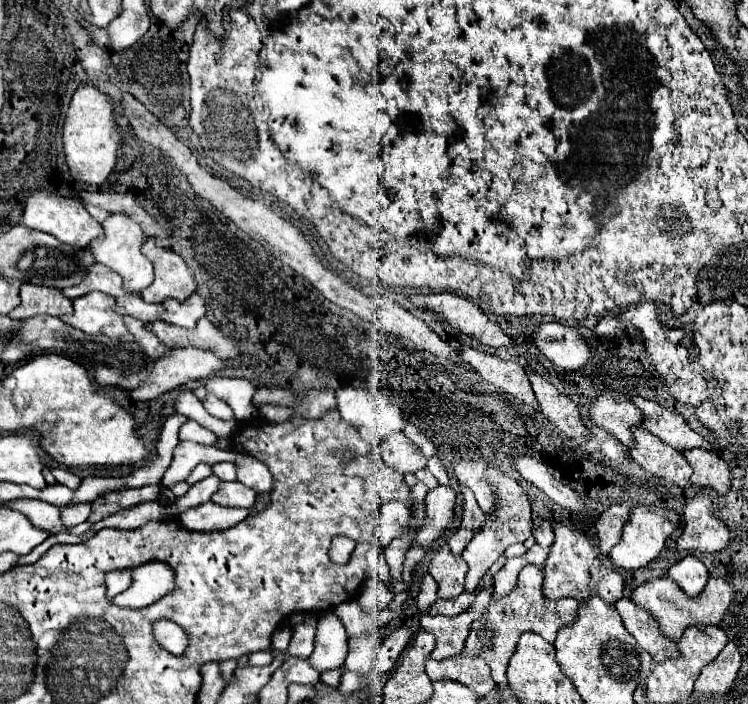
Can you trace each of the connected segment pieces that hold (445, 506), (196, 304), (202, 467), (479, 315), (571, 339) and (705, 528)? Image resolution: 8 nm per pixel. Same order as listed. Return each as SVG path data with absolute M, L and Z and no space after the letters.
M438 486L426 496L426 516L420 526L412 530L412 546L430 546L450 526L454 518L456 492L446 486Z
M194 292L186 302L176 302L176 300L164 300L162 302L166 306L166 318L164 322L168 324L176 324L182 328L194 328L196 320L206 314L206 300Z
M198 464L198 466L192 470L192 474L186 478L186 482L196 484L198 480L202 480L202 478L210 476L210 472L212 472L212 464Z
M420 294L412 296L412 302L420 308L440 312L444 314L444 320L448 320L458 332L476 336L476 340L490 348L500 346L516 346L520 344L520 338L510 336L498 322L492 322L488 314L482 312L478 304L464 296L456 294Z
M560 322L542 324L538 332L534 332L534 342L552 364L564 370L578 370L594 356L590 344L578 328Z
M698 492L684 508L682 536L678 538L678 550L702 550L718 552L730 544L732 530L712 510L712 498Z

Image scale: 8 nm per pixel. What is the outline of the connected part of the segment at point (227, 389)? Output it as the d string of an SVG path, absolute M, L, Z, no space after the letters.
M210 378L206 380L206 390L226 402L237 420L250 420L258 414L252 406L252 396L256 392L256 384L240 378Z

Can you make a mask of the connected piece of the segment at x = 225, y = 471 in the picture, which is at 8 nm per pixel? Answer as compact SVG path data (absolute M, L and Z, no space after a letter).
M226 462L214 464L214 474L216 474L220 480L236 480L234 464L226 464Z

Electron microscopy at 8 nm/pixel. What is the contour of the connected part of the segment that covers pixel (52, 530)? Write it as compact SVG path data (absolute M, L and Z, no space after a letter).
M14 500L10 502L12 510L18 510L22 514L28 514L30 522L42 530L48 532L48 536L60 534L64 530L64 524L60 520L60 510L48 502L40 500Z

